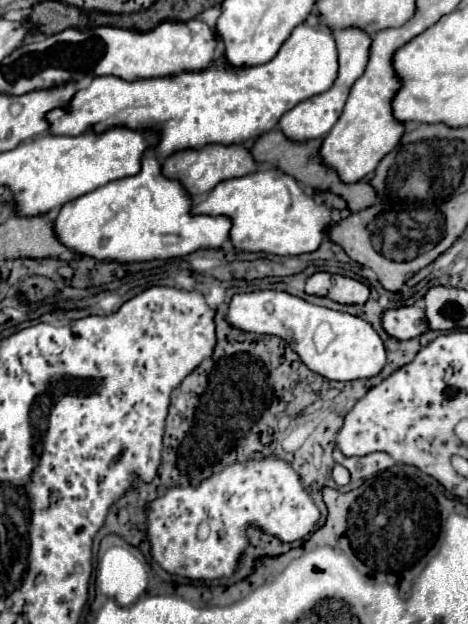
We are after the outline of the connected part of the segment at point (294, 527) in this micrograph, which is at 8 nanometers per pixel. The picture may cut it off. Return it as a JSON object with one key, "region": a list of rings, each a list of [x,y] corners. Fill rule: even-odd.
{"region":[[[277,455],[263,459],[249,459],[245,463],[231,463],[219,475],[211,475],[211,479],[203,479],[203,483],[191,487],[169,487],[165,495],[145,505],[147,529],[145,535],[151,543],[153,559],[171,575],[181,575],[189,579],[219,579],[231,577],[237,569],[239,559],[245,555],[249,547],[247,527],[255,527],[267,535],[277,537],[281,543],[293,543],[297,539],[307,537],[315,531],[321,513],[307,493],[299,473],[293,465]]]}

